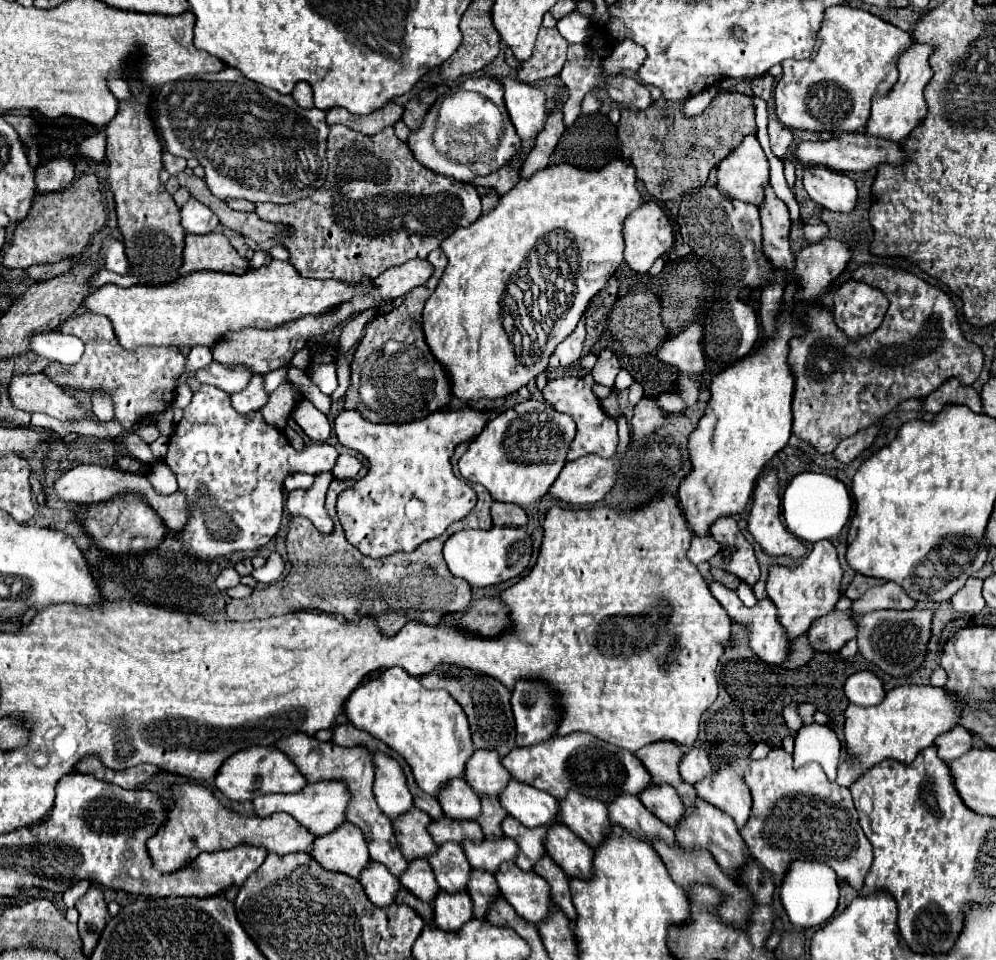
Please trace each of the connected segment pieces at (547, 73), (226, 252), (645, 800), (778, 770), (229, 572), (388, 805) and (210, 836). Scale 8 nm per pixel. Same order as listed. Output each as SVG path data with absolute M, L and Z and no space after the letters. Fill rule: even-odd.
M540 28L532 56L518 70L522 82L536 82L542 78L558 76L566 62L568 42L556 28Z
M220 232L204 236L186 234L184 242L186 244L180 270L182 276L200 270L214 270L228 274L244 274L248 270L246 258L240 258L238 252L230 246L228 238Z
M652 784L642 794L638 794L638 798L656 818L666 822L670 828L682 820L686 810L672 786Z
M772 748L764 760L752 760L744 770L744 780L752 792L752 816L748 818L746 826L740 828L742 840L746 842L750 856L762 864L772 874L784 876L794 860L808 860L808 862L822 862L830 866L838 878L846 880L854 890L864 886L864 878L872 866L872 844L864 836L858 814L850 796L850 790L828 782L826 774L818 764L806 764L800 770L792 768L792 756L786 754L782 748Z
M224 568L216 578L216 588L222 590L222 592L236 586L236 584L240 584L240 576L238 576L238 572L234 568Z
M376 752L374 754L374 798L380 806L380 810L388 816L388 818L398 818L400 814L404 814L406 810L412 808L412 794L406 786L406 776L400 768L400 764L382 754Z
M180 782L172 784L172 802L168 806L166 822L160 826L160 830L148 840L148 852L154 862L154 870L160 874L172 874L174 870L180 870L182 866L188 866L196 860L202 852L218 852L238 846L238 842L248 842L252 846L262 846L266 852L274 854L290 854L290 852L310 852L314 834L300 826L290 814L272 814L268 818L248 818L240 816L226 806L220 804L218 798L212 796L212 792L200 784L192 782Z

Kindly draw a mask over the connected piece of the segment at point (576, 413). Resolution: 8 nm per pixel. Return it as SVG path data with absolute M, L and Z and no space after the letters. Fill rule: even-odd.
M584 374L582 378L578 376L568 376L568 378L556 378L550 380L546 384L546 388L542 390L542 398L556 408L558 412L566 412L574 418L576 422L576 438L570 444L570 452L568 452L568 460L578 460L586 454L598 454L600 458L610 458L616 452L616 444L618 444L618 434L616 434L616 420L610 418L602 408L598 398L592 392L592 384L594 378L590 374Z

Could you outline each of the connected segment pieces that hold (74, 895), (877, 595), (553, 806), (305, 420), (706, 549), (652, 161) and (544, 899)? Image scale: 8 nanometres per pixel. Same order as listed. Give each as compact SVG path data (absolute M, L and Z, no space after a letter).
M78 882L76 886L72 886L70 890L64 892L64 904L66 904L68 908L72 908L72 906L76 904L76 900L78 900L88 888L90 888L90 884L80 884L80 882Z
M886 582L882 586L872 586L860 596L858 600L852 602L852 610L856 614L860 612L870 612L870 610L880 610L880 608L894 608L894 610L912 610L916 608L918 602L912 600L902 586L896 582Z
M514 778L506 784L506 790L498 796L502 808L522 822L524 826L552 826L558 820L560 808L558 800L550 794L544 794L542 790L526 784L518 784Z
M302 400L302 402L298 402L298 406L294 410L296 410L296 416L292 414L292 418L296 418L296 422L304 430L304 434L310 436L314 442L324 442L330 436L332 428L330 428L328 418L312 402Z
M694 536L686 558L688 558L692 564L700 564L700 562L710 560L710 558L718 552L718 548L720 548L720 546L718 546L718 542L716 542L714 538L710 538L710 536L706 536L706 538Z
M738 92L714 96L698 116L686 116L680 104L650 106L648 110L624 108L618 122L622 158L630 160L638 178L656 200L676 200L688 190L702 188L712 168L734 150L744 136L756 134L752 98Z
M504 862L502 868L494 872L494 878L498 882L498 888L502 890L502 898L528 922L540 924L546 918L548 906L550 906L550 886L544 878L540 878L536 872L524 872L514 862Z

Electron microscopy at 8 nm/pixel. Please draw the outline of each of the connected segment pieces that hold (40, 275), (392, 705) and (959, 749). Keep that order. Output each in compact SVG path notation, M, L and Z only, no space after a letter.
M64 260L64 262L58 262L58 264L30 266L30 268L26 268L26 276L34 282L44 282L44 280L52 280L52 278L64 274L70 268L72 268L72 260Z
M388 668L382 672L380 678L368 682L368 684L360 684L350 694L350 698L346 698L344 714L346 714L348 722L352 722L358 730L372 734L374 738L382 740L386 746L396 750L412 768L416 784L432 796L436 796L438 790L444 788L446 782L450 782L452 778L464 776L466 760L474 752L474 746L470 740L470 726L468 726L462 706L458 706L458 702L454 702L454 698L450 698L450 694L446 694L446 690L428 690L428 688L420 686L420 680L410 676L402 668Z
M956 726L954 730L940 734L934 740L934 746L938 748L938 756L948 762L948 760L960 758L962 754L966 754L972 748L972 734L968 730L964 730L962 726Z

